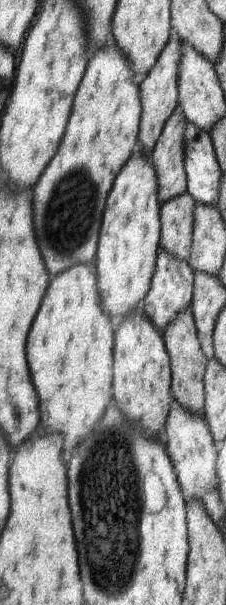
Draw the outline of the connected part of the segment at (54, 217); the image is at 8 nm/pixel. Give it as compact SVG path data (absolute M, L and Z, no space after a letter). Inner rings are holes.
M112 42L98 48L88 58L86 68L73 96L70 114L55 152L56 160L48 164L48 172L40 176L40 184L31 188L32 224L36 224L35 240L44 252L44 266L49 276L59 275L76 265L92 262L97 247L101 214L107 192L126 161L134 154L141 114L137 79L125 58Z

